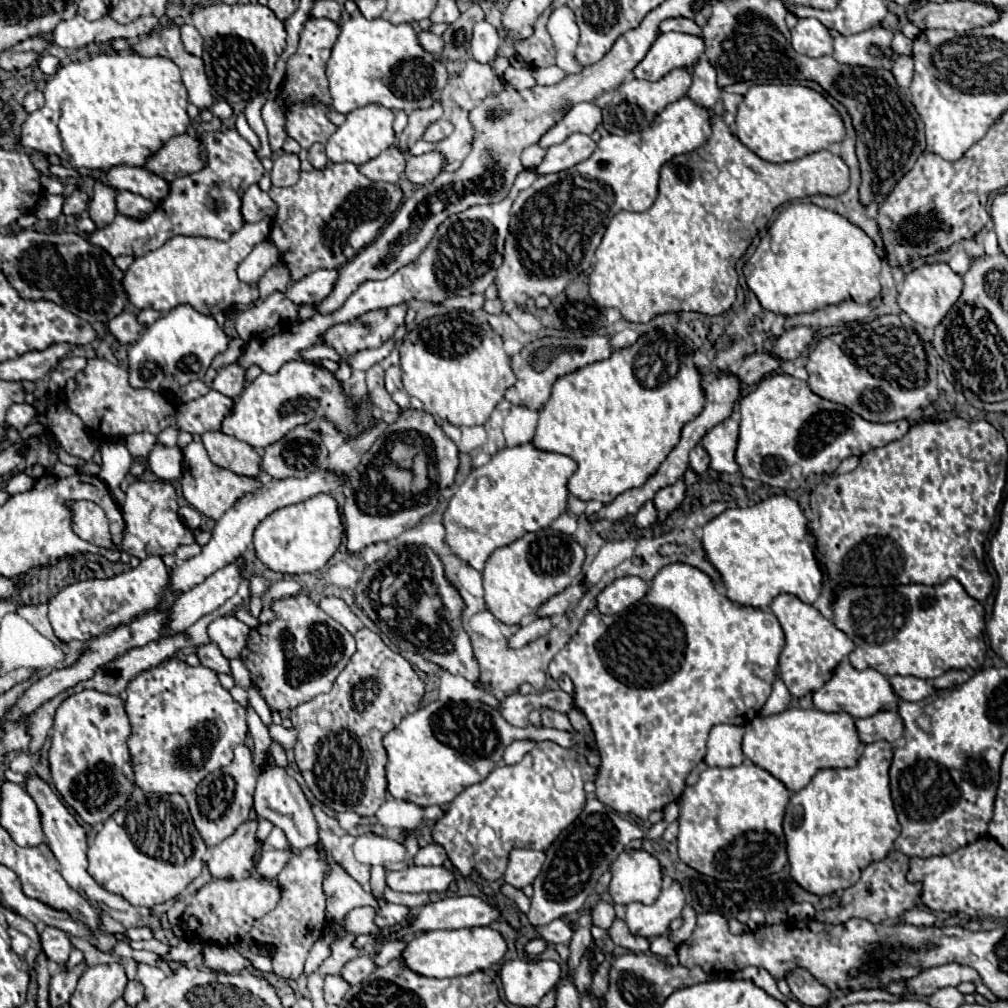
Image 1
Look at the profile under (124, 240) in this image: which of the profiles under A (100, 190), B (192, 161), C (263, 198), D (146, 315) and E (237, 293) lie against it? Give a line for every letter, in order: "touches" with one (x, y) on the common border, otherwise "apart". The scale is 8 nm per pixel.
A: touches (105, 225)
B: touches (200, 168)
C: touches (240, 201)
D: apart
E: touches (191, 235)

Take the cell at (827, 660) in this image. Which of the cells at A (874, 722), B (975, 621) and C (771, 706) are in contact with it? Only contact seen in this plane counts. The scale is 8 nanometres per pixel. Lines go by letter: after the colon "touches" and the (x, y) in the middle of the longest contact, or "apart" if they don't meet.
A: apart
B: touches (847, 636)
C: touches (787, 688)

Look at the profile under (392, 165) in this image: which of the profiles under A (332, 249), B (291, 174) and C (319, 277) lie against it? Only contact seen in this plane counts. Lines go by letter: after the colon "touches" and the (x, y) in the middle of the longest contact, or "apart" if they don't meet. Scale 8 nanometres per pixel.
A: touches (374, 180)
B: apart
C: apart

